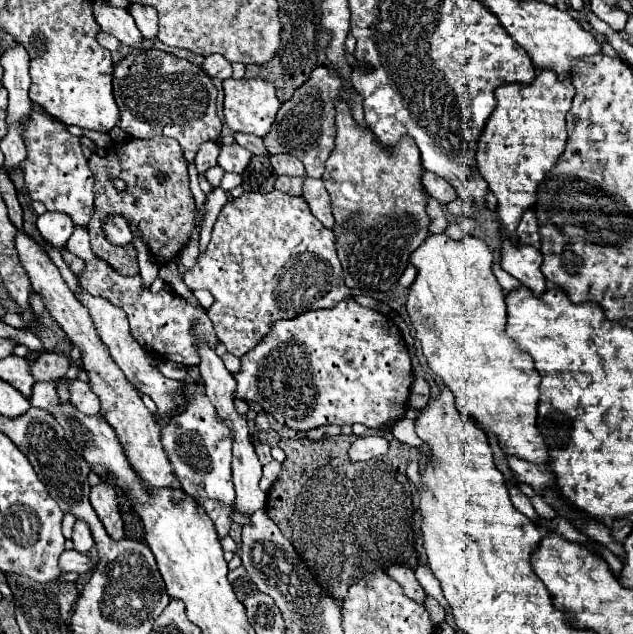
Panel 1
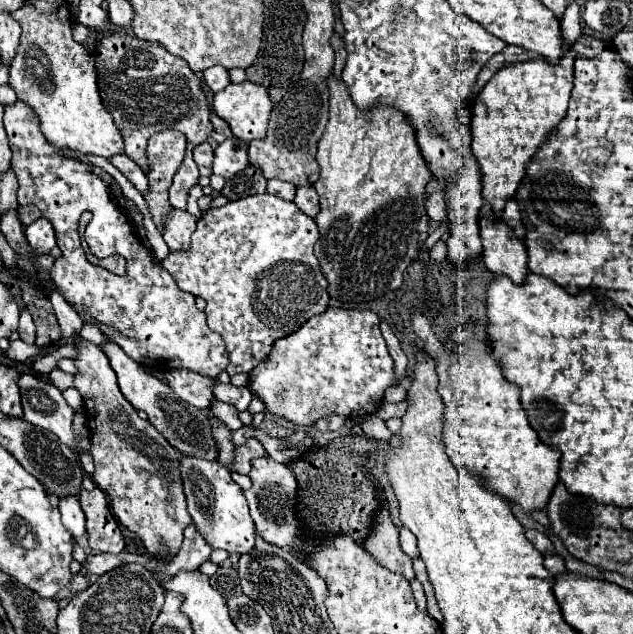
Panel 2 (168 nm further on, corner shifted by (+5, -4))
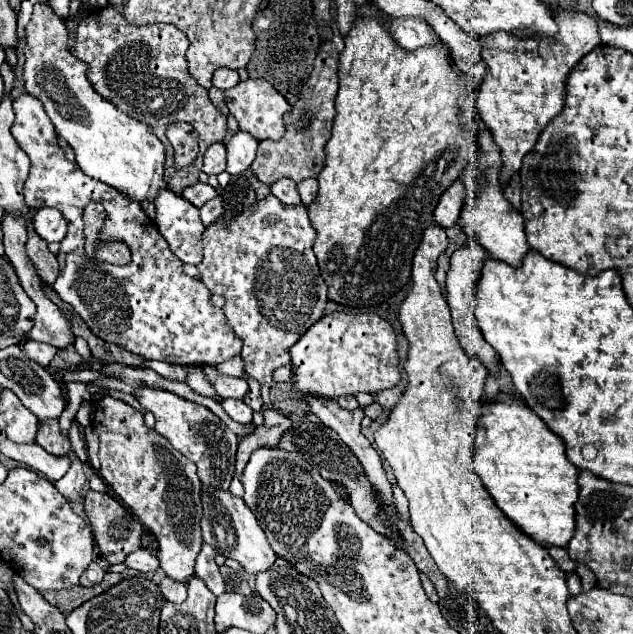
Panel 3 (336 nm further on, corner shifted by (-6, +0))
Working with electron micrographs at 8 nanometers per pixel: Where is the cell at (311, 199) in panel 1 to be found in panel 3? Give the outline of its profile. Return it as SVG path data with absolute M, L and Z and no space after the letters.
M304 179L304 181L300 181L298 183L298 193L300 193L304 205L314 203L314 199L318 195L318 181L316 179Z

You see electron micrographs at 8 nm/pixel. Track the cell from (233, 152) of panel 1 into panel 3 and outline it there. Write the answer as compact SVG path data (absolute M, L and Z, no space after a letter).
M244 131L234 133L234 137L226 143L226 151L228 151L226 171L230 175L238 175L238 173L246 171L256 157L256 147L258 147L258 141L254 137L250 137L248 133L244 133Z

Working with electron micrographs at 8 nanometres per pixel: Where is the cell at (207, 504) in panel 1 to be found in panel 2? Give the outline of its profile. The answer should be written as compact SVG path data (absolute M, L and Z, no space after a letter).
M189 525L185 529L185 539L181 545L181 551L171 559L171 563L159 573L159 583L167 583L171 581L179 571L193 571L197 569L203 561L209 559L211 555L211 547L205 543L205 539L201 539L201 535L197 535L195 527Z

